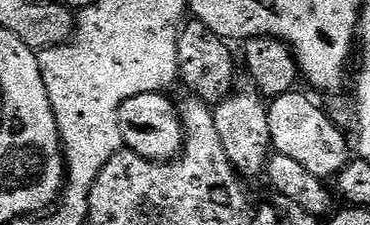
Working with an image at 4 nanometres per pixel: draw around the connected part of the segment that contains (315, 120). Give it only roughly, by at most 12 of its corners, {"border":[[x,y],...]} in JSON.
{"border":[[314,96],[268,104],[272,150],[329,181],[349,164],[344,133]]}

